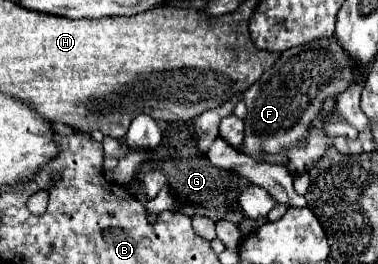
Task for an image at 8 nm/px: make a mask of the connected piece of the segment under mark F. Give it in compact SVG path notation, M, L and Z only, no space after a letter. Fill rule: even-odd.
M327 39L327 41L315 41L315 43L309 43L309 45L303 45L303 47L295 47L295 49L287 49L281 53L281 57L277 59L277 63L269 69L269 73L263 73L259 81L255 81L245 93L243 93L243 101L247 105L247 117L245 117L245 141L243 141L243 149L253 155L253 159L261 161L259 159L259 151L265 149L267 153L277 153L285 147L293 147L299 139L305 139L305 147L291 153L289 155L289 163L287 163L287 169L293 173L293 175L301 175L301 173L307 173L315 161L319 157L325 155L327 147L333 143L337 147L339 153L343 155L359 155L362 153L362 144L359 138L357 139L345 139L345 137L335 137L331 139L329 135L321 135L321 133L311 133L309 125L311 121L319 115L321 111L321 103L325 97L335 97L339 95L341 91L345 91L353 81L355 81L355 73L351 71L353 69L353 63L349 61L349 57L345 55L345 51L341 49L341 45L335 41L335 39Z

